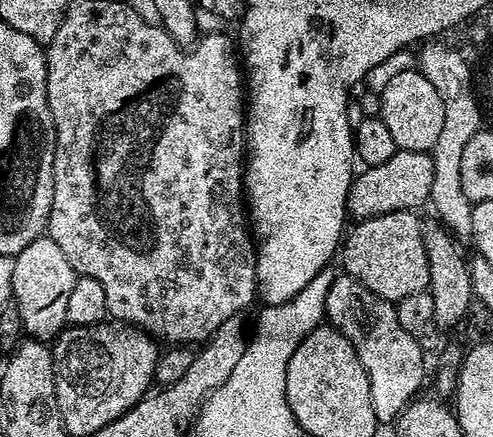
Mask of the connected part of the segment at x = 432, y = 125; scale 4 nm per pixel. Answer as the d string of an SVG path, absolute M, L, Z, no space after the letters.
M415 67L397 74L380 93L380 120L386 122L394 137L397 149L401 152L427 152L438 142L438 133L446 118L442 106L442 94L434 90L430 78L426 78Z

